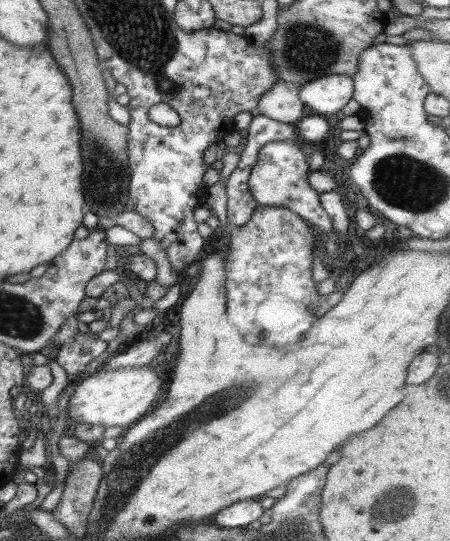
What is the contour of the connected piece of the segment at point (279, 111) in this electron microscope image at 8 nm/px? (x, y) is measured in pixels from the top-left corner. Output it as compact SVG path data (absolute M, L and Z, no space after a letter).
M280 81L263 94L258 110L262 116L291 125L297 124L309 113L300 100L300 90Z

